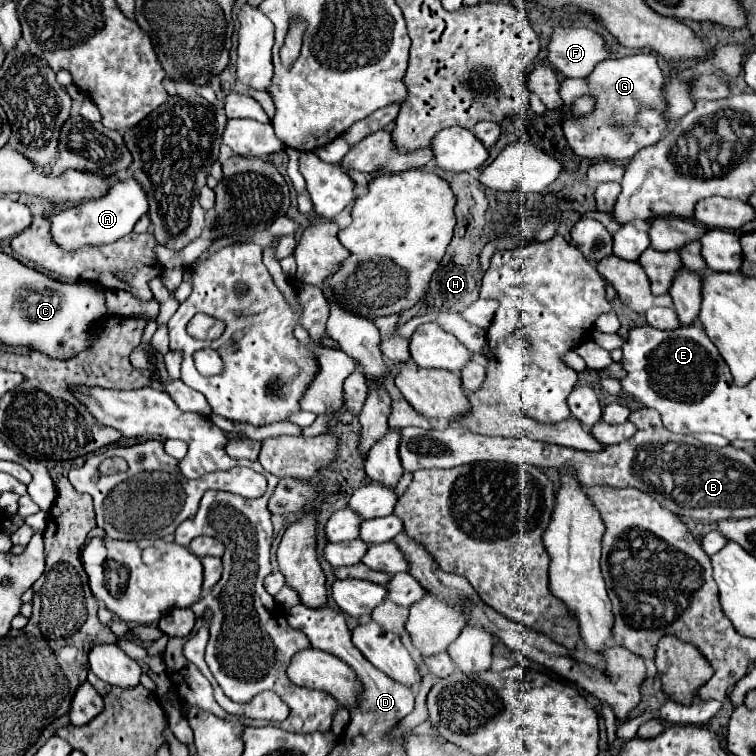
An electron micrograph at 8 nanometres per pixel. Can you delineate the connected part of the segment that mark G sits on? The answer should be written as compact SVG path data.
M655 52L625 56L619 60L603 60L587 78L565 78L561 84L565 106L569 106L573 98L581 94L593 94L597 98L597 106L591 114L583 118L567 116L563 120L563 132L571 150L589 160L621 162L631 160L641 148L657 144L657 140L661 140L663 132L669 128L661 116L665 110L663 84L665 76L659 68L659 56Z

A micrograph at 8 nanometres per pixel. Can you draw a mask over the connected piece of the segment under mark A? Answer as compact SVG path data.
M125 178L111 186L111 190L97 200L83 202L75 208L61 210L59 214L51 216L51 234L57 244L61 244L65 250L77 250L85 244L111 244L127 234L131 234L133 224L147 214L149 204L145 198L145 192L141 184L135 178Z

